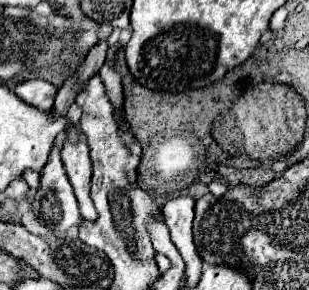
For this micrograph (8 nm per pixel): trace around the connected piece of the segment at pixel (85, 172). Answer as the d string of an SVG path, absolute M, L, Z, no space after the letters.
M66 140L62 146L62 160L64 160L64 168L66 174L74 186L78 204L80 204L80 212L86 220L94 222L96 210L90 198L90 178L92 178L92 160L90 160L90 148L86 142L78 140Z

